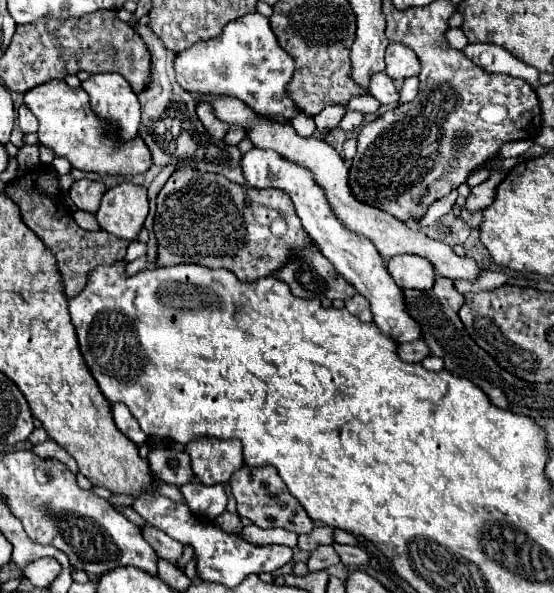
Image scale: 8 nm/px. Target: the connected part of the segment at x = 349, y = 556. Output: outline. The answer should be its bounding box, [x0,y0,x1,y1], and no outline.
[334,544,370,566]

